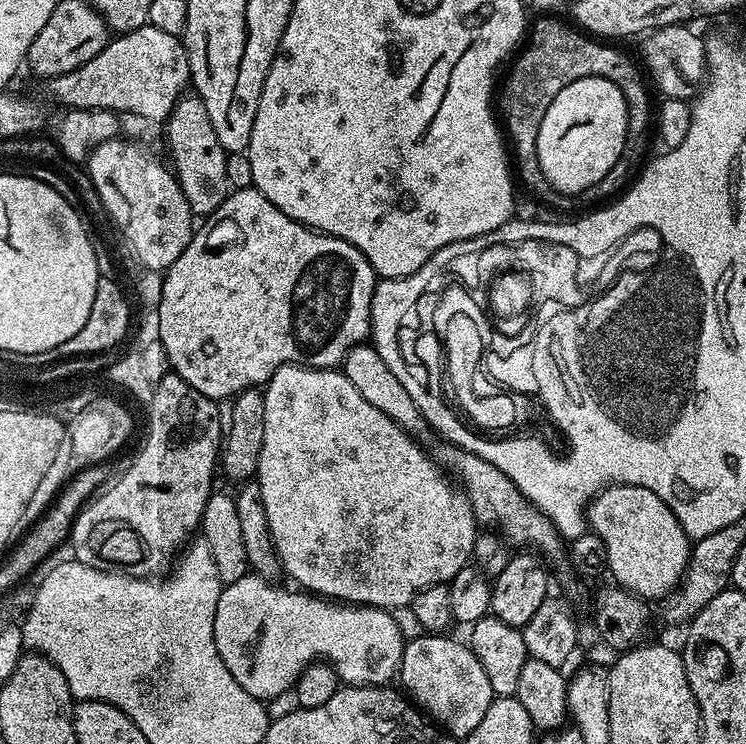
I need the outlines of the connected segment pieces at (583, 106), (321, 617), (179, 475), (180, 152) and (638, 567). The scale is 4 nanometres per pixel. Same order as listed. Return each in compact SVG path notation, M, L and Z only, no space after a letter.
M578 78L552 97L550 110L536 131L536 161L557 192L585 192L610 174L626 146L627 133L628 107L622 90L606 78Z
M255 574L243 576L221 587L218 610L214 610L214 646L218 646L218 654L226 662L226 670L234 674L234 682L246 694L271 702L283 692L293 691L308 665L320 661L331 664L337 677L348 686L384 686L399 673L406 636L400 633L400 624L391 611L329 602L325 597L278 585Z
M169 374L154 385L153 400L146 406L148 437L140 453L117 480L115 477L99 495L84 505L74 522L70 549L79 564L103 572L117 571L125 576L152 578L163 573L177 559L178 553L199 529L202 510L206 510L206 502L214 491L212 475L218 472L218 457L222 451L220 408L217 401L206 394L198 394L198 390L181 376Z
M195 94L181 96L163 128L164 136L168 139L168 152L172 155L170 167L182 186L182 194L186 194L186 202L190 202L192 215L196 218L207 218L211 212L218 210L218 206L222 206L222 202L229 194L230 156L225 152L222 142L218 142L218 134L214 134L210 114L206 114L202 98Z
M612 484L600 491L588 505L586 524L604 540L608 572L619 587L649 602L663 601L664 597L676 590L688 569L692 544L678 518L674 518L670 506L666 506L666 502L662 502L654 490L629 484Z

